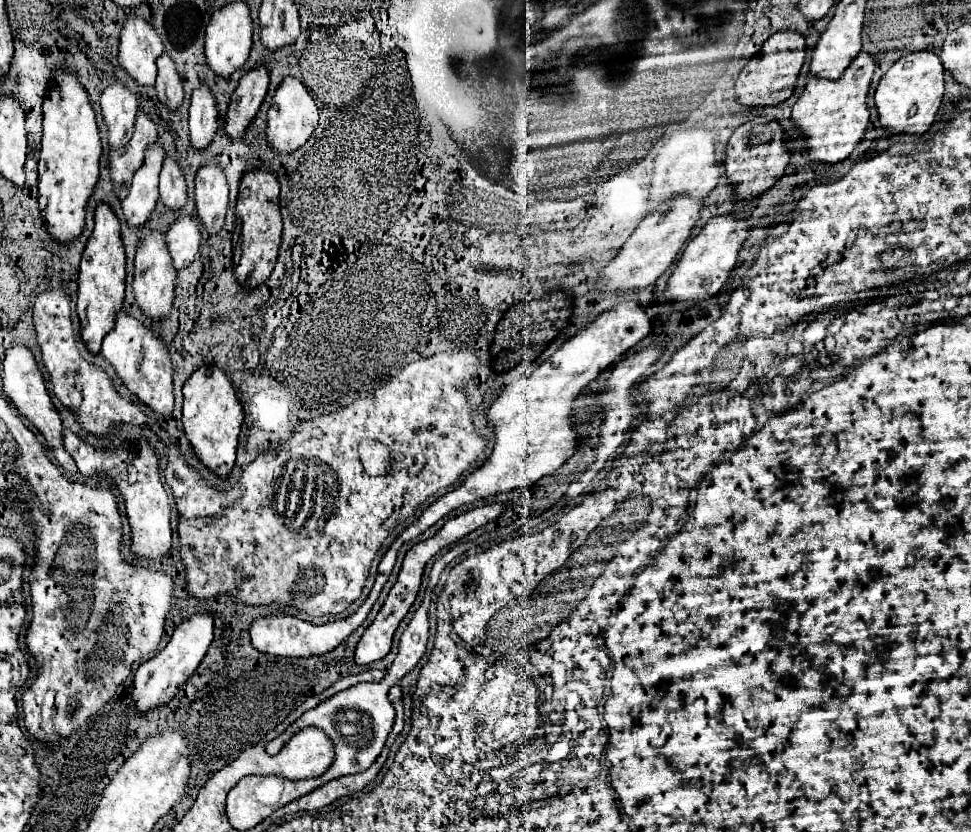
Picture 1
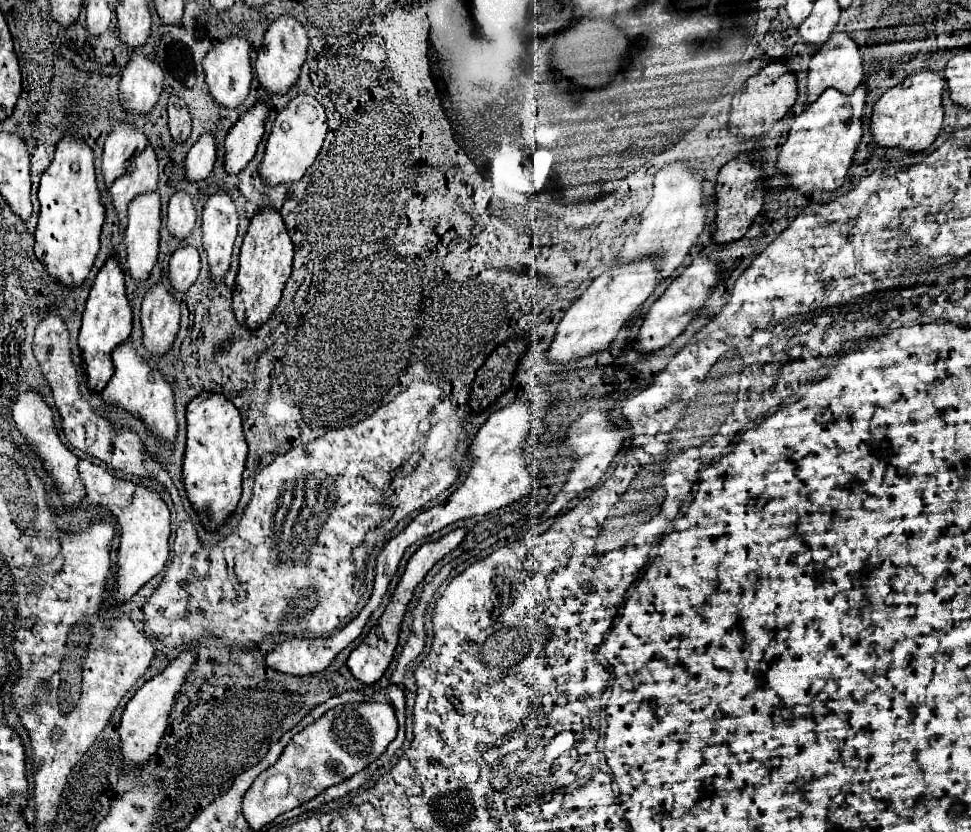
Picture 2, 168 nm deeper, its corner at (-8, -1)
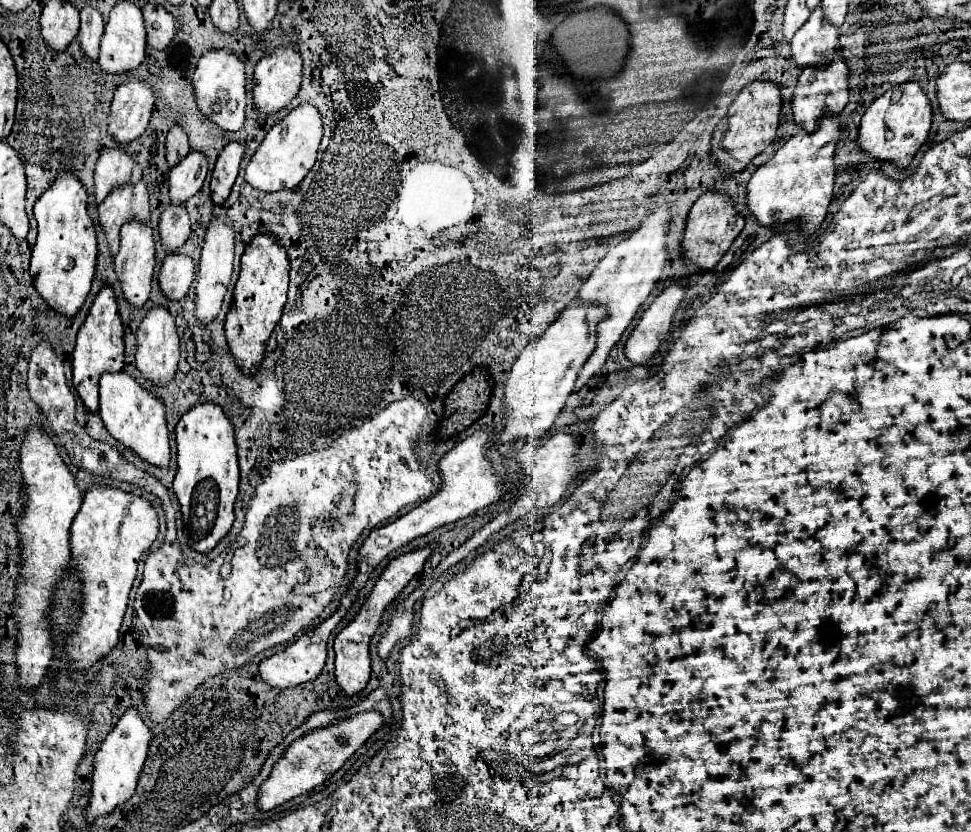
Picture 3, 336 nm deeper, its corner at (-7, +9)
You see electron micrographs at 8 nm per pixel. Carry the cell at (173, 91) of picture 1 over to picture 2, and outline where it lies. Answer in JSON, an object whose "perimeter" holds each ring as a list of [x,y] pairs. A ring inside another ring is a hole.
{"perimeter":[[[169,97],[169,131],[173,141],[185,143],[191,133],[191,115],[179,97]]]}

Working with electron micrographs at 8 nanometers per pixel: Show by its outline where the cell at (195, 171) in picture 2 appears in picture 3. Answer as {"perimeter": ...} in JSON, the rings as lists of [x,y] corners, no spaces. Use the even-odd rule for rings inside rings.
{"perimeter":[[[190,151],[184,159],[180,159],[168,173],[172,205],[180,205],[192,195],[196,195],[206,179],[206,173],[208,173],[208,159],[204,153]]]}

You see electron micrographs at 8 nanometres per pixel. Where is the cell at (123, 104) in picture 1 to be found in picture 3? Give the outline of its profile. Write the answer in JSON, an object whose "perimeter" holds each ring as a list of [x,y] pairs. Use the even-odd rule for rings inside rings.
{"perimeter":[[[122,147],[104,149],[96,163],[94,183],[96,183],[96,201],[102,203],[106,193],[110,193],[116,185],[136,183],[142,177],[142,167],[136,161],[134,153],[128,153]]]}

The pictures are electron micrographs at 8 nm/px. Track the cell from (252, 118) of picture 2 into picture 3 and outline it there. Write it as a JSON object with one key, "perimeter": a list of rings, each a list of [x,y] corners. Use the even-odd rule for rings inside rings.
{"perimeter":[[[230,141],[222,149],[222,153],[220,153],[218,161],[216,161],[214,173],[212,173],[212,183],[210,183],[212,199],[214,199],[216,205],[224,203],[224,199],[228,197],[228,193],[230,193],[234,181],[236,181],[244,151],[246,151],[244,141]]]}

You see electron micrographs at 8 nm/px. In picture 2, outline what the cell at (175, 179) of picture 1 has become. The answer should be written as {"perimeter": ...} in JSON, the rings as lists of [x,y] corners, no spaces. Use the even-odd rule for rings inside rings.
{"perimeter":[[[177,191],[169,201],[167,211],[167,231],[173,239],[187,239],[195,227],[195,209],[187,193]]]}

